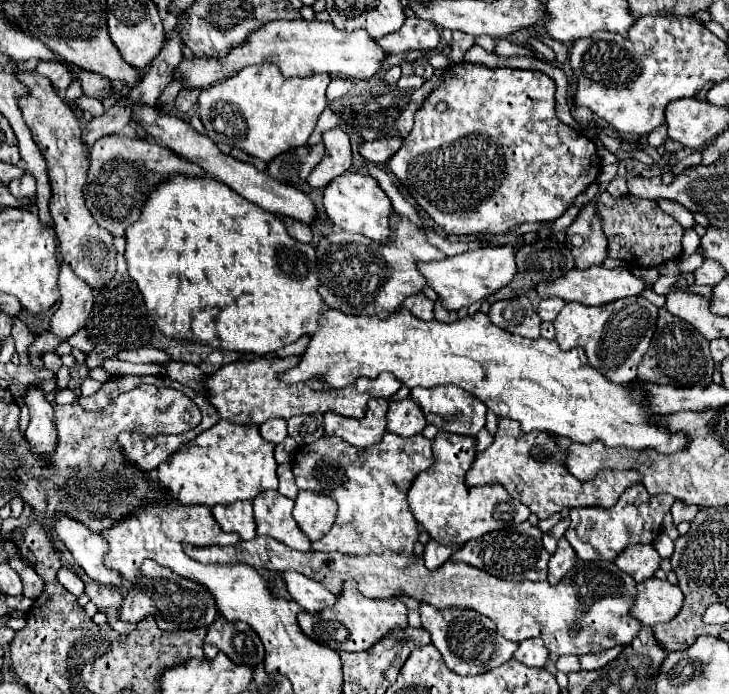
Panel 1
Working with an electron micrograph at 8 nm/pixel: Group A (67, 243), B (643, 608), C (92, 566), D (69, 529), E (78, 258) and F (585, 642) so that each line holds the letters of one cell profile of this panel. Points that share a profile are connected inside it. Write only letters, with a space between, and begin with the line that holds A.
A E
B
C D
F

